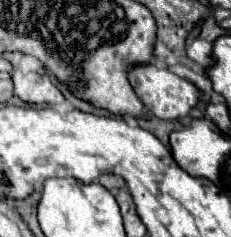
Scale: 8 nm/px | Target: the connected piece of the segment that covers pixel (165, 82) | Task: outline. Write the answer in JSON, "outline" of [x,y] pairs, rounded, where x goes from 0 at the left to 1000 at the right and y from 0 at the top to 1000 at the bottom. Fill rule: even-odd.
{"outline":[[[615,270],[615,278],[571,278],[563,304],[554,304],[554,329],[563,329],[563,354],[580,371],[580,388],[597,397],[597,414],[615,422],[615,439],[632,447],[632,464],[649,464],[675,498],[701,498],[701,506],[779,506],[797,489],[814,489],[814,473],[857,439],[866,422],[866,388],[857,371],[762,321],[753,304],[736,304],[727,287],[710,295],[684,295],[667,270]]]}

